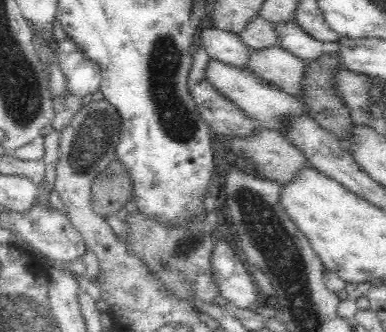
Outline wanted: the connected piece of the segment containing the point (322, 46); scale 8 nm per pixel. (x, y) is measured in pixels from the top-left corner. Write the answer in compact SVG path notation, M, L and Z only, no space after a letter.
M295 22L275 26L279 34L279 46L306 62L319 60L325 54L333 54L341 50L339 47L341 43L316 40Z

